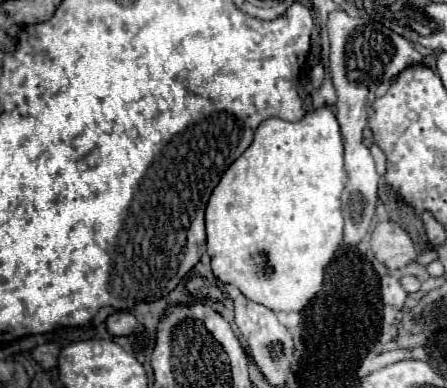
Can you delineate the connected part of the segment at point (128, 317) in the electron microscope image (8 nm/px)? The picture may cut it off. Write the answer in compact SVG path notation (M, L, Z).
M115 312L107 318L107 330L111 336L127 336L135 330L137 320L129 312Z

